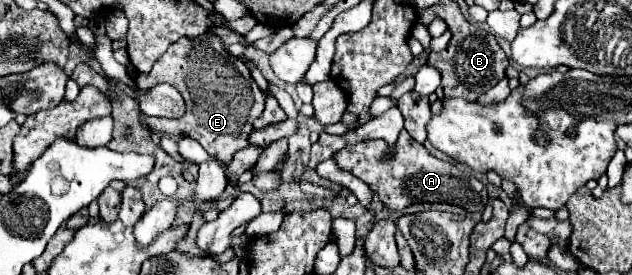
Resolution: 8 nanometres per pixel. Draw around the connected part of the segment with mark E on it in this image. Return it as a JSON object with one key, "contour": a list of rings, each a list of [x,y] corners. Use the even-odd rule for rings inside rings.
{"contour":[[[202,34],[198,38],[180,38],[168,48],[166,54],[152,66],[148,74],[136,78],[139,88],[150,89],[166,82],[182,94],[186,102],[186,114],[182,120],[150,118],[140,112],[140,124],[144,128],[158,128],[158,132],[174,136],[190,136],[198,140],[208,154],[216,154],[222,162],[230,162],[234,152],[248,146],[248,134],[252,132],[252,122],[264,110],[264,94],[252,80],[248,66],[240,58],[228,56],[228,48],[218,34]]]}

